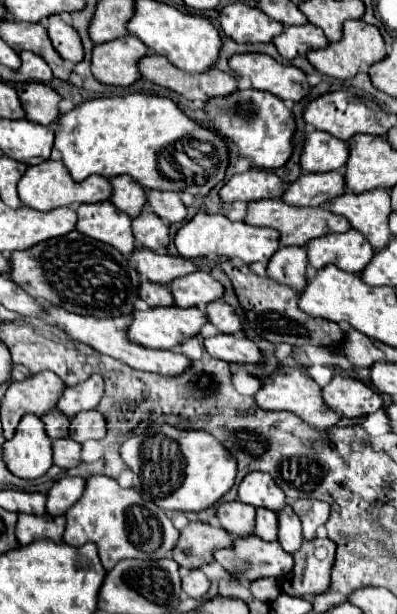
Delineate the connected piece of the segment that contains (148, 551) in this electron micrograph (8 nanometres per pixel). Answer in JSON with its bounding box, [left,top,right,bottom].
[63,475,179,571]

